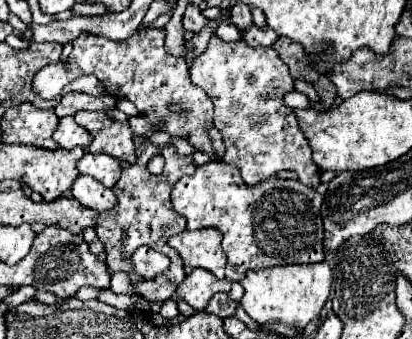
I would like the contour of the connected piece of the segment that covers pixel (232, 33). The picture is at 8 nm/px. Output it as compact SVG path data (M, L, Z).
M221 24L219 28L217 28L217 32L215 32L221 40L227 40L227 42L235 42L235 40L241 40L243 38L243 30L241 28L237 28L235 24Z

